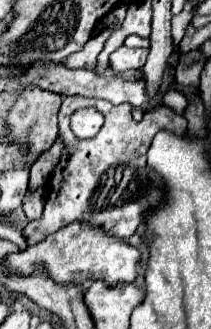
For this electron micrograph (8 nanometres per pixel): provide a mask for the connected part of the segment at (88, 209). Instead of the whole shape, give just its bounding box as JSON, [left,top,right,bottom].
[22,96,186,246]

